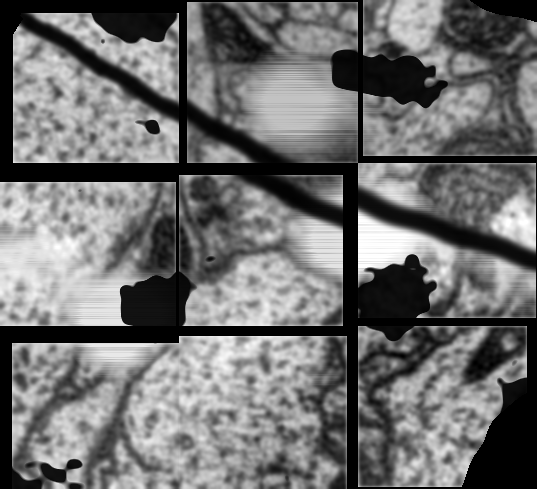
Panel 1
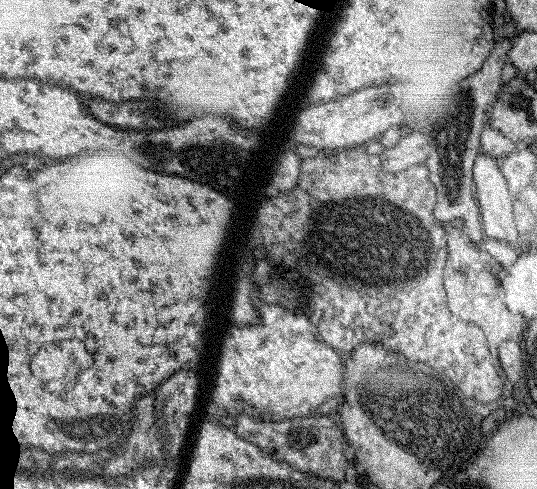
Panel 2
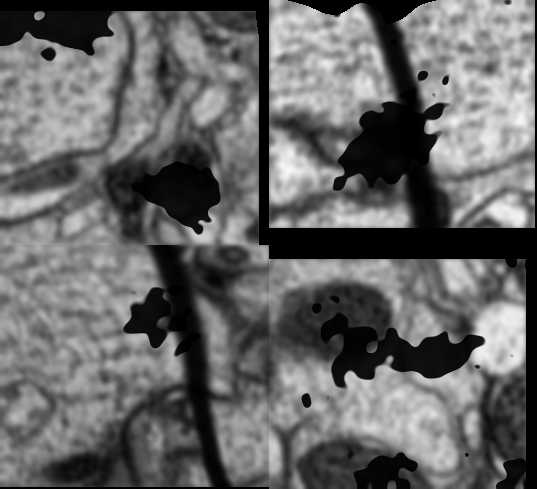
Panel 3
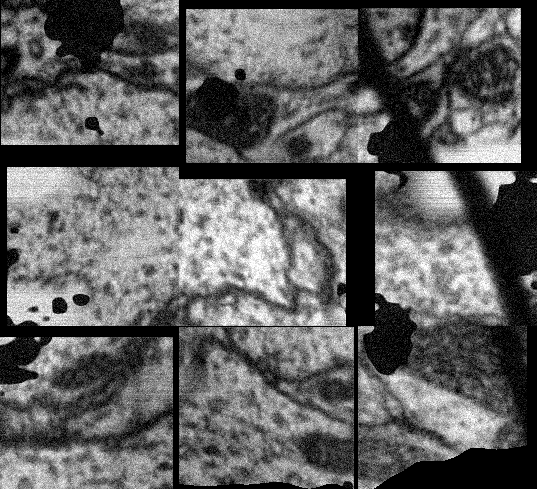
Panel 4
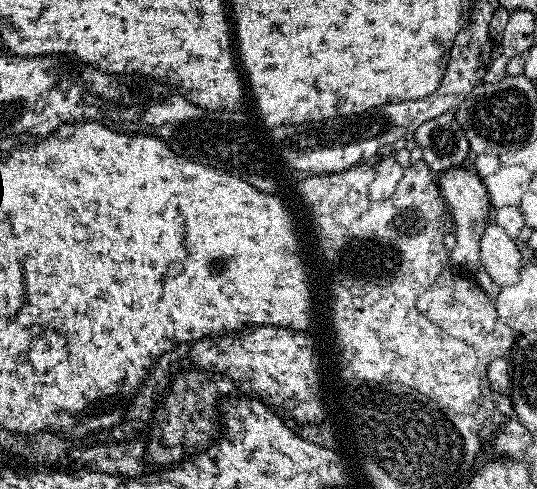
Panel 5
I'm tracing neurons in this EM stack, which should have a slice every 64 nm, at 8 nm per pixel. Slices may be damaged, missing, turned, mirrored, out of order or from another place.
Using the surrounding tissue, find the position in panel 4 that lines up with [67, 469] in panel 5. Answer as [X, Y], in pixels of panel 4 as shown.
[57, 441]

